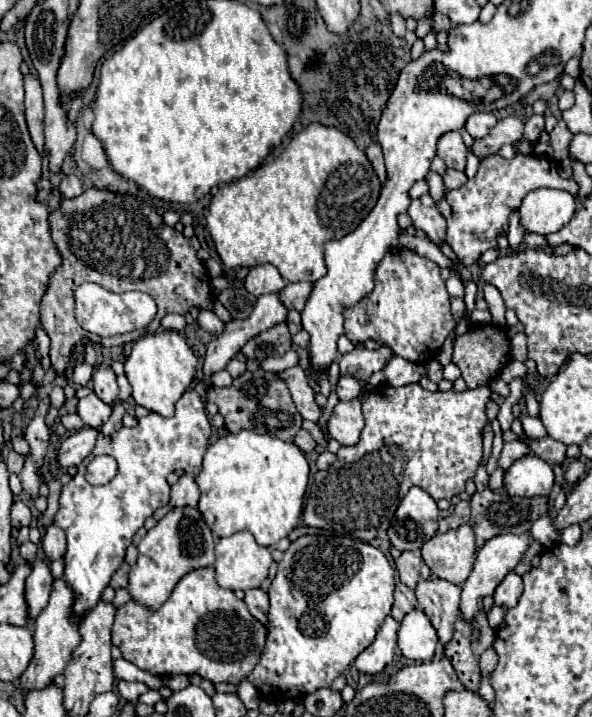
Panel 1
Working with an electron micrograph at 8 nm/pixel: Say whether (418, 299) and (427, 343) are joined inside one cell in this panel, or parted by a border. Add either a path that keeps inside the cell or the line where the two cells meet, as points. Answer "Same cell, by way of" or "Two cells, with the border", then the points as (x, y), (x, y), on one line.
Same cell, by way of (421, 321)

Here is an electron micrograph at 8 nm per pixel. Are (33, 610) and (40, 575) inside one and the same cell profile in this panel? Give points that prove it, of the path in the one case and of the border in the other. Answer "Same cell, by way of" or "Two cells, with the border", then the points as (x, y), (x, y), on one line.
Same cell, by way of (35, 598)

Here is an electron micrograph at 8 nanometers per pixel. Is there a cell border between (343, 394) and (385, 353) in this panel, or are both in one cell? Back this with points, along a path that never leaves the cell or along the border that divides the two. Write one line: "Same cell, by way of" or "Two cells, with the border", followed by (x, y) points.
Two cells, with the border (341, 377), (353, 376), (354, 378), (356, 378), (356, 380), (359, 380), (361, 383), (365, 385)

